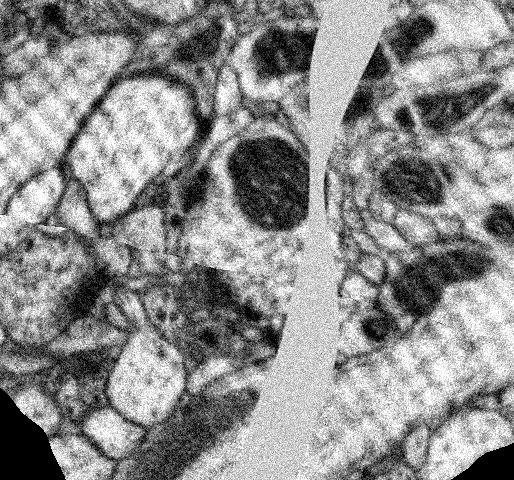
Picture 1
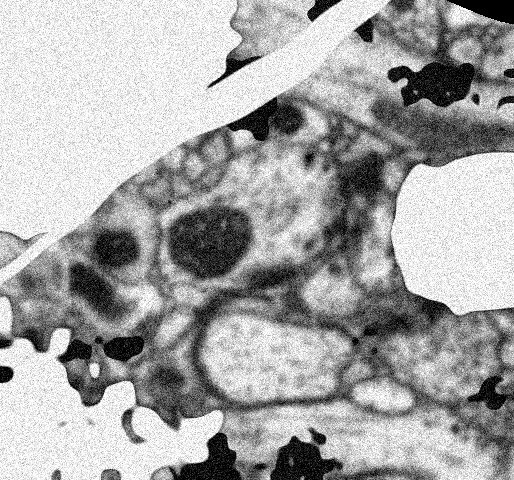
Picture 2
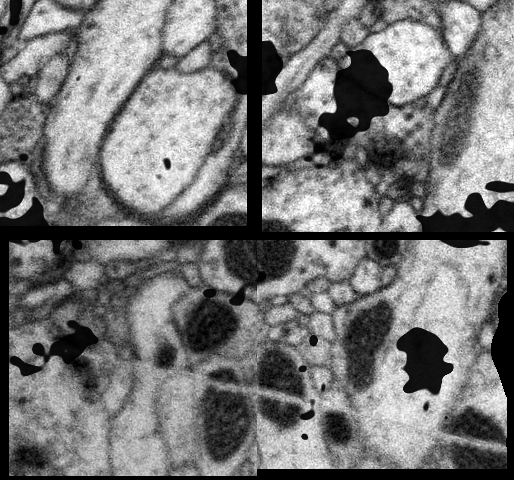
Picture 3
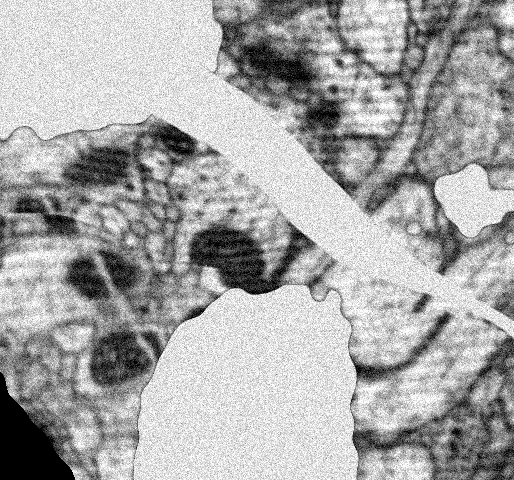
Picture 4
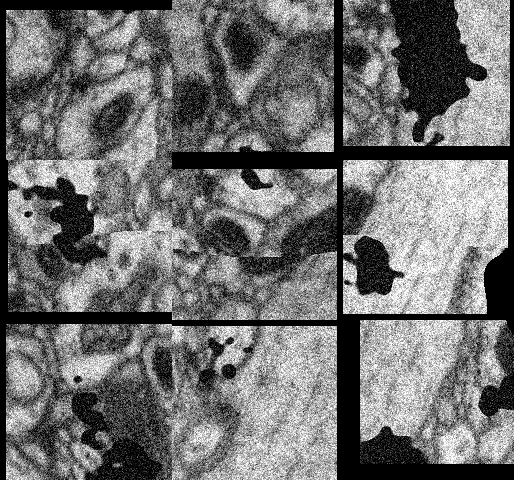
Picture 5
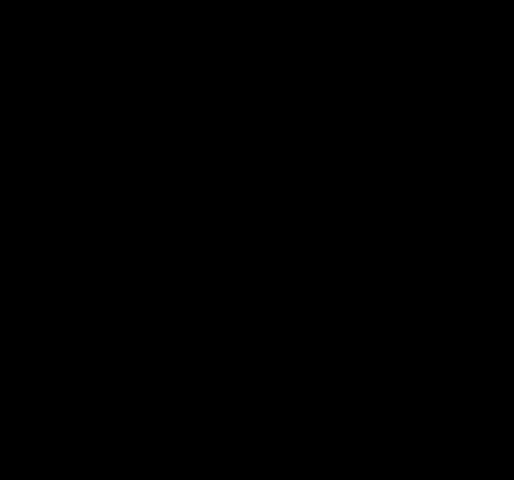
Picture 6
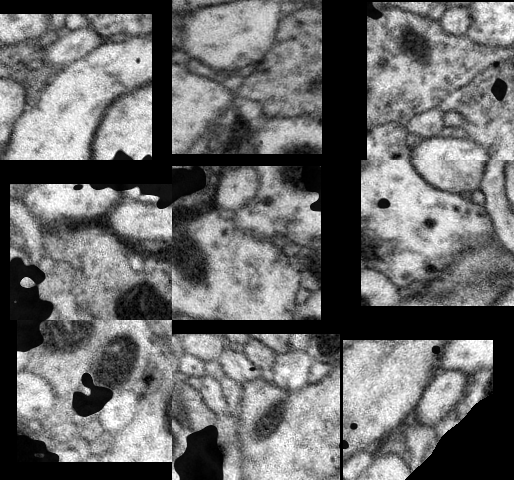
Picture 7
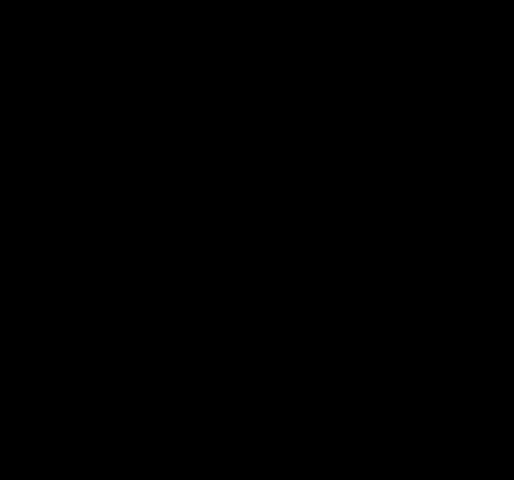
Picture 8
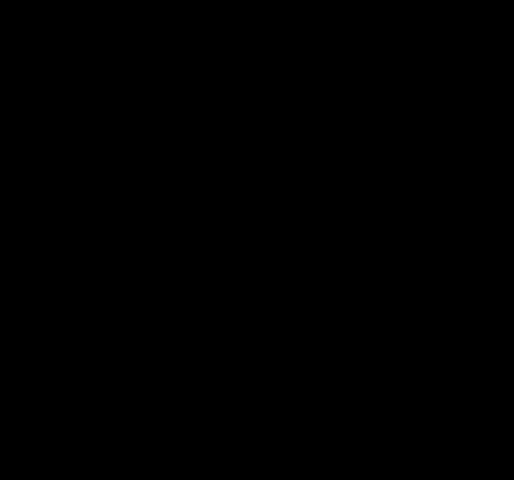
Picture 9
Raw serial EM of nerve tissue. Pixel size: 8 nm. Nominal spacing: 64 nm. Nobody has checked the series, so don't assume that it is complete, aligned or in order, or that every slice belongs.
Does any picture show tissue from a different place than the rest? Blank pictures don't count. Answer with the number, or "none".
5

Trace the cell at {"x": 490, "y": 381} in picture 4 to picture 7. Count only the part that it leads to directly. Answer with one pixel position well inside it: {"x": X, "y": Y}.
{"x": 72, "y": 45}

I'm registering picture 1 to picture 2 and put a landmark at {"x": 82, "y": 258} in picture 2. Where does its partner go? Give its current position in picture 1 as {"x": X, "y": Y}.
{"x": 381, "y": 82}

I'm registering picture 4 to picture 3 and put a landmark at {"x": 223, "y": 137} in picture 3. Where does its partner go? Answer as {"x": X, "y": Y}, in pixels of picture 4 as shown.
{"x": 372, "y": 197}

